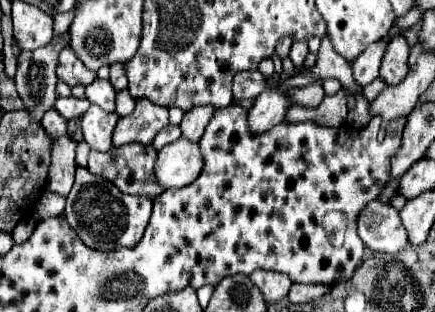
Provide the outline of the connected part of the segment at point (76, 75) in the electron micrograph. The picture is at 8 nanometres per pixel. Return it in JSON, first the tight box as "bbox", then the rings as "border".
{"bbox":[57,49,97,87],"border":[[[63,49],[59,53],[59,63],[57,63],[57,77],[65,81],[69,87],[75,85],[89,85],[97,77],[97,73],[87,71],[85,65],[75,57],[73,49]]]}

